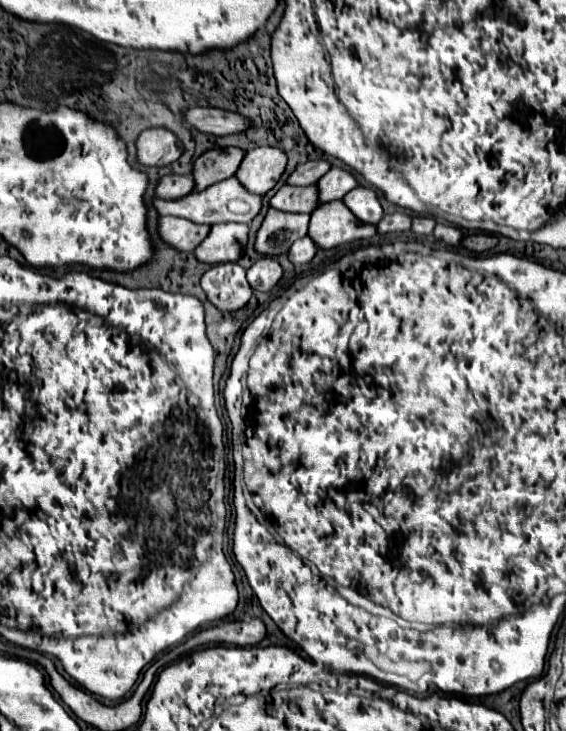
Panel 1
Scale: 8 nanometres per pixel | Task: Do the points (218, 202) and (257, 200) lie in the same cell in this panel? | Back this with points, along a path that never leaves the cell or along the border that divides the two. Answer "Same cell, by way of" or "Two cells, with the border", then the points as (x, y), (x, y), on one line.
Same cell, by way of (229, 195)

